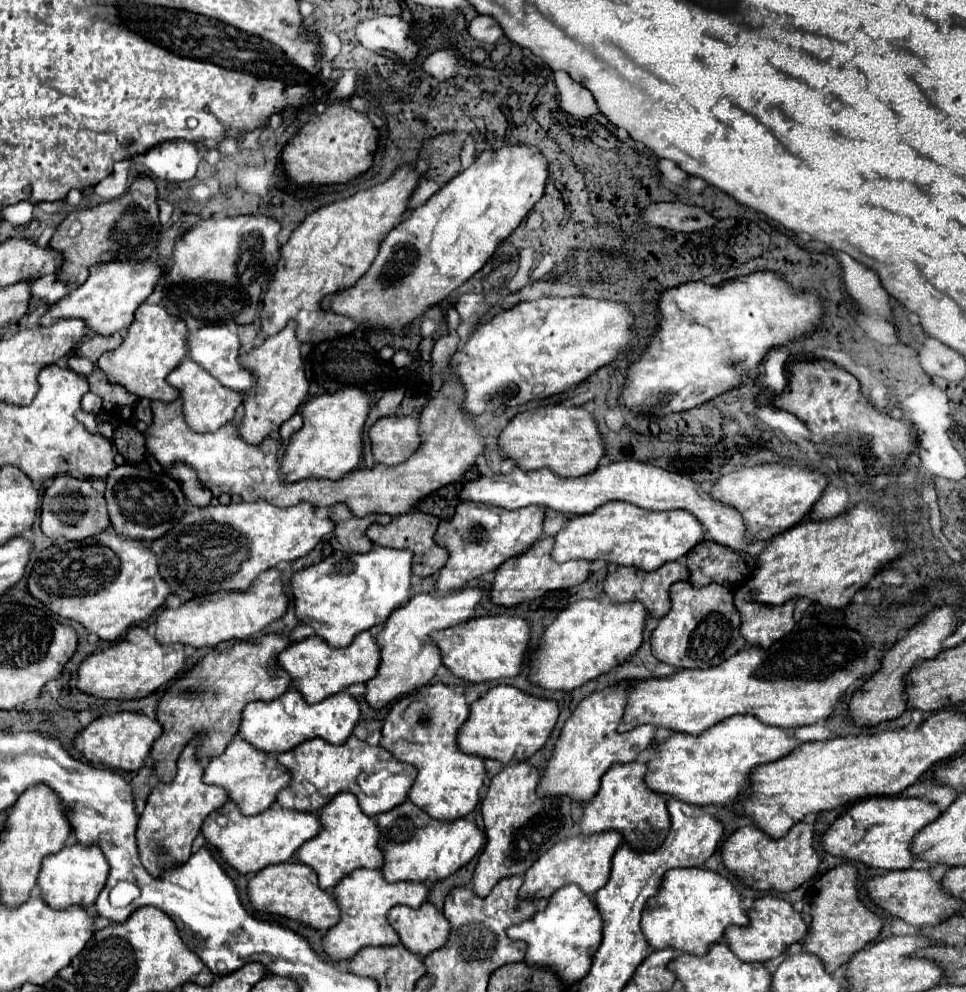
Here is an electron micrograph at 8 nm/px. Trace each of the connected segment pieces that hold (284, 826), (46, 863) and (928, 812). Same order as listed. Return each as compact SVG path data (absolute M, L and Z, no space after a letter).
M227 802L225 806L207 816L201 832L207 842L215 846L233 868L237 868L241 874L251 874L271 864L291 862L297 850L307 840L317 836L321 828L321 818L315 812L297 812L285 810L281 806L271 806L261 814L245 816L235 802Z
M71 844L71 846L63 846L57 854L51 854L43 860L43 868L39 874L39 888L41 888L41 896L47 900L47 904L51 904L53 908L69 908L71 904L79 904L79 906L91 906L99 892L103 890L105 882L109 876L109 862L105 858L105 854L101 852L101 848L97 844Z
M889 796L867 798L853 804L841 818L833 822L833 826L823 836L823 848L829 854L859 860L873 868L883 870L911 868L911 864L917 860L917 856L911 850L913 838L921 832L921 828L935 822L939 816L941 816L939 806L923 798L889 798Z

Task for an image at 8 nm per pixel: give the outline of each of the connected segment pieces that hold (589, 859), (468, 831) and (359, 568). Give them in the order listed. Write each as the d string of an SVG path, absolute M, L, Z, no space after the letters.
M607 830L607 832L597 832L591 836L571 836L555 846L551 846L551 850L547 850L527 872L523 878L523 886L519 890L521 898L549 898L555 890L559 890L565 884L579 884L581 890L585 890L587 894L597 892L599 888L605 886L605 882L609 880L609 870L611 870L611 860L615 850L621 846L623 836L621 832L615 830Z
M411 800L403 802L401 806L383 812L377 816L381 840L379 846L385 854L383 876L393 882L401 880L417 880L417 882L439 882L459 868L463 868L485 844L485 836L473 820L457 818L451 822L435 820L423 810L419 810Z
M373 546L367 554L335 552L329 558L299 570L293 580L295 614L301 622L313 626L315 634L331 646L343 648L351 640L377 624L385 624L391 610L409 602L411 588L411 550L395 550Z

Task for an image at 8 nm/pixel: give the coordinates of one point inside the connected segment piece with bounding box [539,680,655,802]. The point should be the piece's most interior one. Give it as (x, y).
(590, 743)

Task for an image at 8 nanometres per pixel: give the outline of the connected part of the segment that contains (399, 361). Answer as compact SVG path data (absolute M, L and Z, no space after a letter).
M399 348L395 355L392 358L392 366L393 369L399 369L401 366L407 366L407 364L411 364L413 362L413 356L405 350L405 348Z

